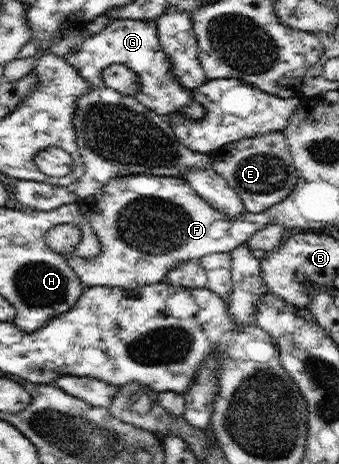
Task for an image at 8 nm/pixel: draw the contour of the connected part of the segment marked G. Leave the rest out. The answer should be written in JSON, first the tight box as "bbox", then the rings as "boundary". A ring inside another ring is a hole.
{"bbox":[65,17,193,117],"boundary":[[[124,17],[112,19],[98,34],[87,36],[83,44],[76,48],[76,52],[68,53],[65,58],[82,78],[97,88],[105,85],[102,72],[108,66],[116,64],[128,66],[138,78],[139,90],[133,97],[158,116],[167,117],[193,101],[193,92],[185,90],[179,84],[172,70],[170,58],[162,52],[156,19],[132,20]]]}

